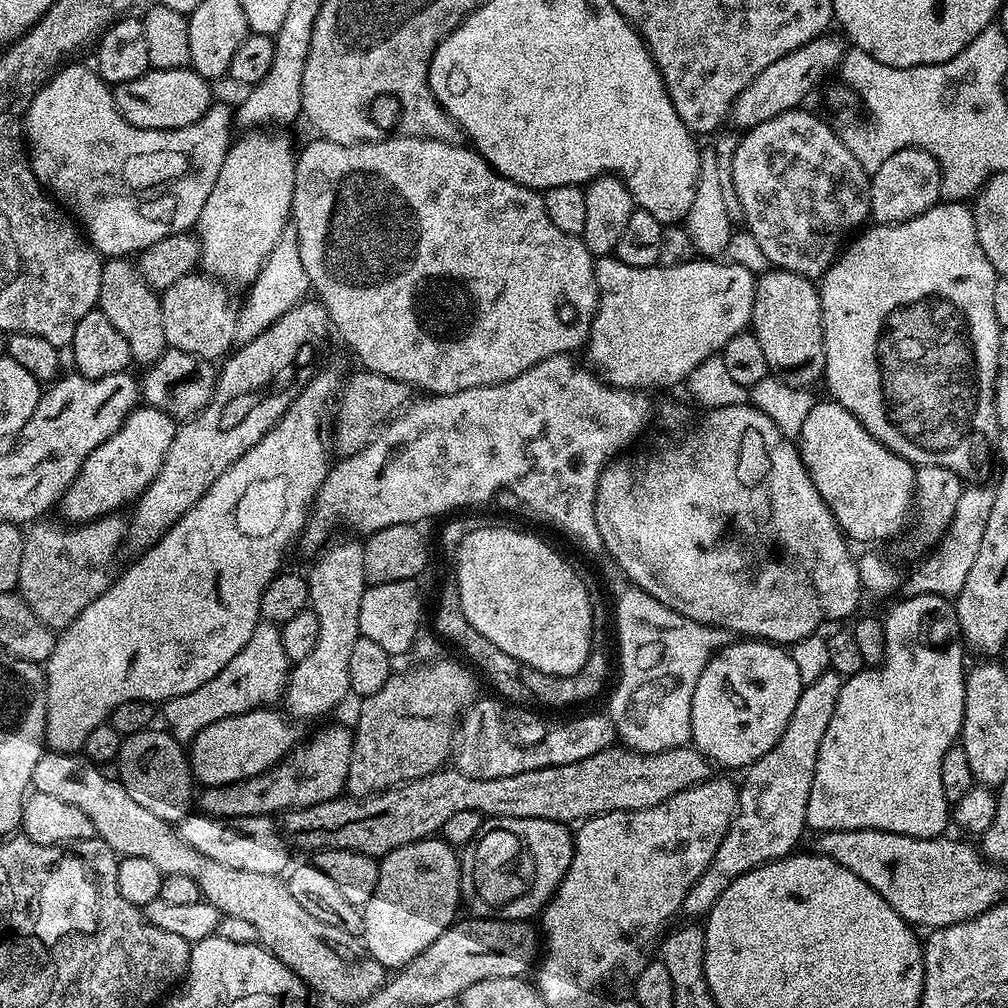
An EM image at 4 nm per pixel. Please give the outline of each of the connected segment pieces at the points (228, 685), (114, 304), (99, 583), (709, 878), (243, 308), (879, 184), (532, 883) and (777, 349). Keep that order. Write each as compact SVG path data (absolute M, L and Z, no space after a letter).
M261 622L256 625L254 634L250 634L250 642L246 642L246 646L242 646L242 650L238 650L238 654L234 654L234 658L230 658L230 662L206 682L206 686L198 686L198 690L190 690L190 694L163 701L163 723L175 740L191 742L198 733L206 730L206 726L222 718L275 705L275 700L277 703L281 699L286 687L289 671L290 662L286 650L282 650L280 628L273 623Z
M108 258L101 263L102 286L98 294L98 311L106 314L106 322L126 338L133 361L147 366L160 358L168 348L166 330L162 330L162 306L156 289L140 277L135 263L128 258Z
M120 514L100 516L91 524L77 524L65 526L60 524L44 524L36 522L23 533L24 545L22 546L22 562L18 566L18 582L16 588L20 599L25 600L34 610L34 614L47 628L63 630L94 602L109 586L114 579L112 563L116 560L116 551L122 548L126 540L126 520Z
M823 671L801 687L798 706L794 706L794 714L790 714L782 738L743 773L744 781L738 784L734 818L720 839L718 850L714 850L710 866L706 866L702 878L698 878L686 894L682 909L683 915L688 915L685 917L707 917L718 898L726 894L730 882L771 860L783 860L795 849L792 847L799 842L800 835L806 832L806 806L814 782L818 750L822 738L826 738L826 726L830 726L830 718L834 718L834 706L845 682L845 677L836 672Z
M285 230L282 238L278 238L274 250L270 250L270 254L266 258L258 278L251 284L249 292L252 293L245 298L244 304L242 300L238 308L236 318L237 345L258 338L258 334L262 334L262 330L266 330L274 322L278 322L278 318L282 318L282 314L286 314L286 310L290 310L309 295L308 275L306 274L306 266L302 266L295 231Z
M903 148L890 154L890 158L886 158L886 162L882 162L882 166L878 166L878 170L871 173L868 210L876 224L901 224L910 218L918 218L918 214L926 214L926 210L930 210L940 199L940 164L921 148Z
M542 818L489 819L480 827L478 834L464 849L460 861L460 895L463 903L473 908L480 918L497 920L528 920L539 913L555 894L572 861L573 833L558 822Z
M781 268L759 273L754 290L754 310L750 330L766 354L769 369L792 387L805 388L824 374L824 327L820 309L820 289L806 276Z

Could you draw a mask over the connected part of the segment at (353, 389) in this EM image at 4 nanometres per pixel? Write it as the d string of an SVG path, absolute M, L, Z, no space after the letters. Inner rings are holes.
M359 370L352 377L343 381L338 392L338 405L340 409L336 412L336 421L330 424L330 444L337 457L343 458L358 454L368 445L370 437L377 430L384 427L393 416L404 411L406 405L413 399L414 389L410 384L403 384L394 378L386 378L386 374L374 374L367 370Z

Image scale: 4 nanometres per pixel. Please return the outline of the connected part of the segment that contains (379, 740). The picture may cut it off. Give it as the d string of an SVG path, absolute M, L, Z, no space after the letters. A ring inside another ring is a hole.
M436 660L433 664L420 664L409 672L393 671L382 690L359 701L360 713L356 716L356 724L354 723L350 770L346 785L349 797L375 796L387 788L395 788L397 784L441 771L449 763L454 752L456 729L461 715L472 707L478 696L476 680L472 677L473 669L467 663L464 664L459 664L456 660Z

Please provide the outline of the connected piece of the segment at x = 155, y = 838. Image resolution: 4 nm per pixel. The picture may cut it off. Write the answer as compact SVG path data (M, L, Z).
M45 751L34 766L31 787L42 794L50 794L70 806L78 806L94 826L96 836L113 848L120 858L137 856L154 862L163 875L183 874L198 882L201 897L213 904L221 916L243 918L256 931L256 939L278 962L282 962L309 989L321 992L340 1004L358 1006L368 1000L385 983L386 969L367 954L357 960L336 952L336 948L320 940L322 925L318 918L306 914L306 909L290 895L287 883L280 876L253 874L251 870L234 870L198 854L180 837L169 821L150 814L146 806L138 806L119 780L107 781L99 773L100 765L83 754Z

